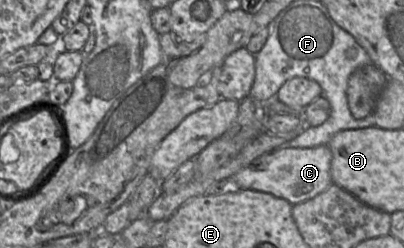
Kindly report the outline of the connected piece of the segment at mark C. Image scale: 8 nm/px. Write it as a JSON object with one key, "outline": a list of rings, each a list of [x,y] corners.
{"outline":[[[328,145],[313,148],[280,147],[252,161],[230,179],[232,187],[270,193],[295,205],[310,200],[332,185],[332,153]]]}

